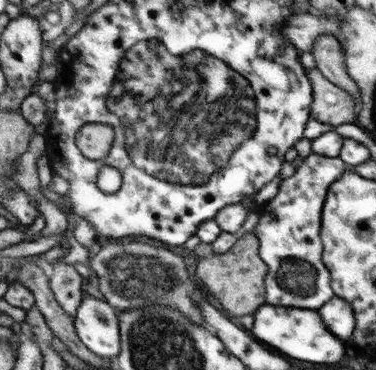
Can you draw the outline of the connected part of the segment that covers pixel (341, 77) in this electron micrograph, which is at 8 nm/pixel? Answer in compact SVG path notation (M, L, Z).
M331 33L318 35L310 51L315 65L333 84L345 88L352 94L355 102L359 103L359 90L357 84L349 77L344 62L344 53L339 42Z

